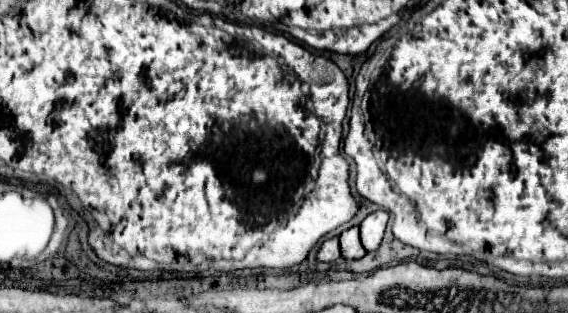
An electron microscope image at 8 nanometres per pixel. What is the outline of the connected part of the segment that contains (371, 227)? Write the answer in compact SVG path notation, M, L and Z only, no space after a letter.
M374 211L370 213L362 223L360 223L360 239L362 239L362 245L366 251L376 251L380 241L382 241L382 235L384 235L384 229L386 229L386 223L388 223L388 213L386 211Z

